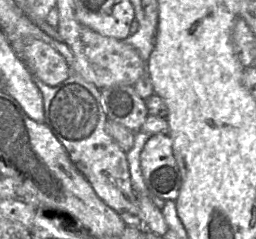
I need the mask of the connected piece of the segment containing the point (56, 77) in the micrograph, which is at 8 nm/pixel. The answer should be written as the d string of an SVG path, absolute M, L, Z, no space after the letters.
M34 39L25 47L25 54L38 77L49 86L56 86L68 78L64 57L48 43Z

